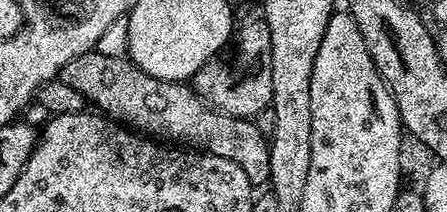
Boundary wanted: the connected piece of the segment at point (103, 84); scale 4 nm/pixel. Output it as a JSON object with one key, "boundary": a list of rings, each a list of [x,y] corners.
{"boundary":[[[90,51],[88,53],[84,53],[83,55],[79,55],[75,59],[71,59],[71,63],[67,63],[62,67],[61,72],[59,74],[59,80],[63,83],[67,83],[67,87],[75,87],[75,91],[79,91],[79,95],[83,95],[85,97],[86,102],[90,106],[96,107],[104,116],[142,134],[148,135],[153,139],[160,139],[165,143],[172,143],[177,147],[184,147],[189,151],[200,151],[202,153],[210,153],[211,155],[219,155],[223,159],[231,159],[231,163],[239,163],[239,167],[243,167],[243,171],[247,175],[247,179],[252,183],[255,187],[261,187],[261,184],[264,186],[269,179],[269,142],[267,140],[266,134],[261,134],[261,129],[249,119],[242,119],[240,117],[228,117],[225,113],[219,113],[214,111],[210,106],[206,105],[204,101],[202,101],[200,95],[193,90],[188,84],[179,82],[179,81],[160,81],[159,79],[155,79],[151,75],[147,75],[143,72],[142,69],[138,69],[136,65],[133,64],[132,61],[129,60],[128,56],[124,57],[116,57],[115,55],[99,55],[96,51]]]}

